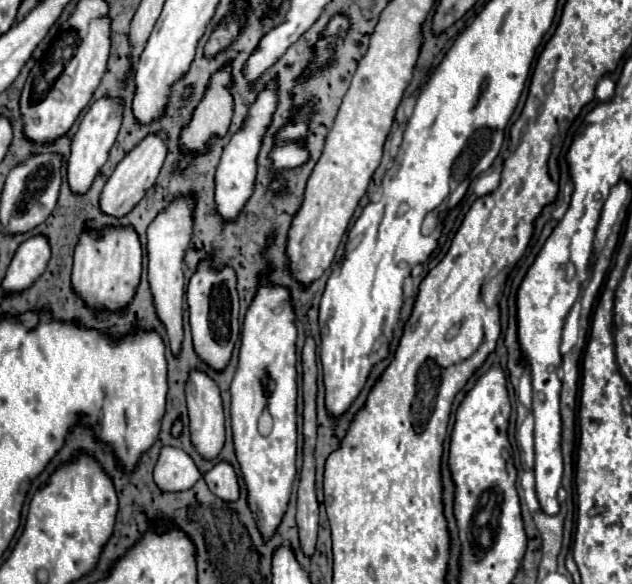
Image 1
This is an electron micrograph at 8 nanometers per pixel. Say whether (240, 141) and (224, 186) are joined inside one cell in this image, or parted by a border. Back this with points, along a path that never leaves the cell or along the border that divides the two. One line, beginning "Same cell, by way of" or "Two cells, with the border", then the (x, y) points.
Same cell, by way of (239, 163)

